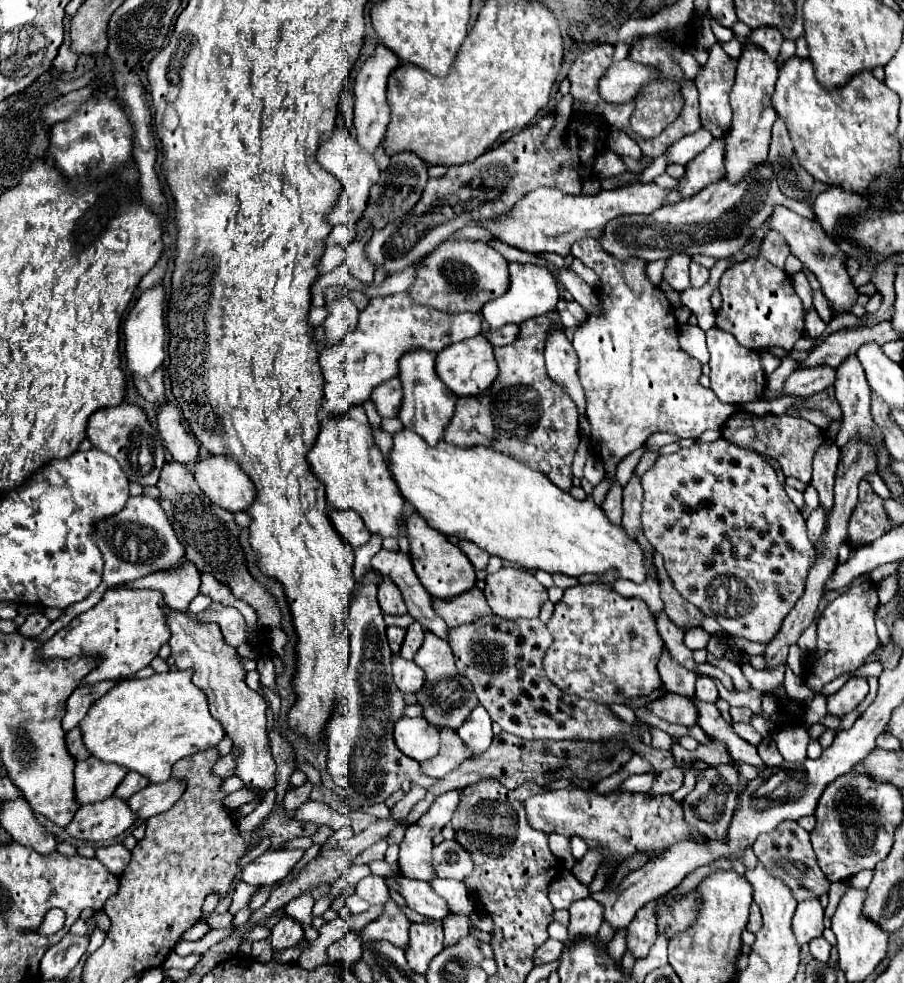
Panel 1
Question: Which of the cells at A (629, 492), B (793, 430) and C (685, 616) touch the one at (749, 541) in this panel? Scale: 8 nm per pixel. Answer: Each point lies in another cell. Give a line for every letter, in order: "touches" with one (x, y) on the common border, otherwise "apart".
A: touches (642, 503)
B: touches (741, 446)
C: touches (674, 585)

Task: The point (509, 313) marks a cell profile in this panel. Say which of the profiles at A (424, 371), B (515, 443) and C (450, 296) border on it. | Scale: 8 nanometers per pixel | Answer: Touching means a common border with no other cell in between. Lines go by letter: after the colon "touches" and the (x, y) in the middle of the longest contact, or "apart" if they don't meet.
A: apart
B: touches (535, 316)
C: touches (502, 293)

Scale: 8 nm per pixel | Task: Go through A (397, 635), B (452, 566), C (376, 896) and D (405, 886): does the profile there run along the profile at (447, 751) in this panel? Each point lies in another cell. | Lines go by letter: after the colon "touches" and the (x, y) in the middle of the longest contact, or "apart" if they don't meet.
A: apart
B: apart
C: apart
D: apart

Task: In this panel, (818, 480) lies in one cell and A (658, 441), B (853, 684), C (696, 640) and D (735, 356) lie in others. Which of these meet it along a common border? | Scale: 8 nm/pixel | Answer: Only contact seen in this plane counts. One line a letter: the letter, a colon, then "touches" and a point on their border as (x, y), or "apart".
A: apart
B: apart
C: apart
D: apart

